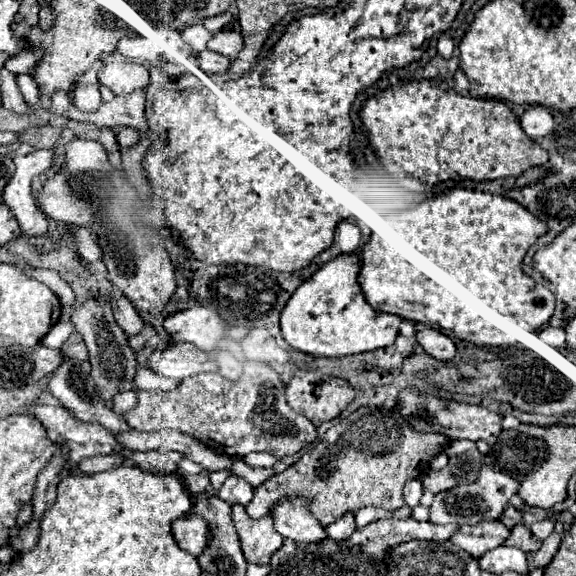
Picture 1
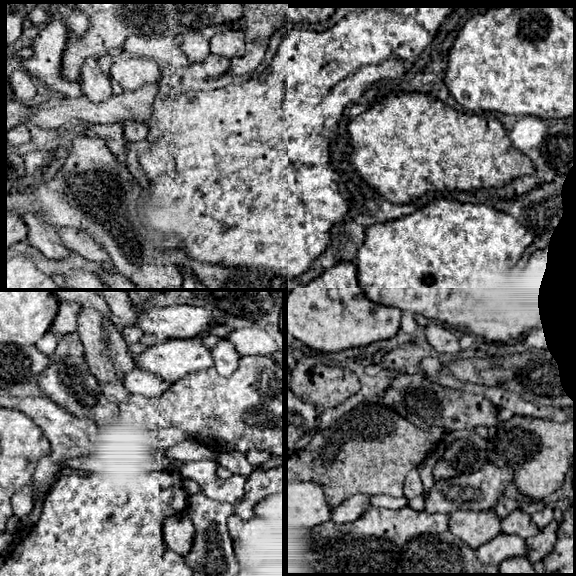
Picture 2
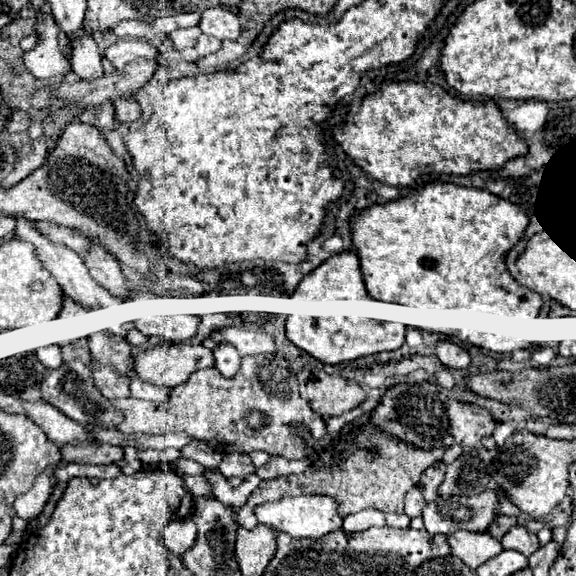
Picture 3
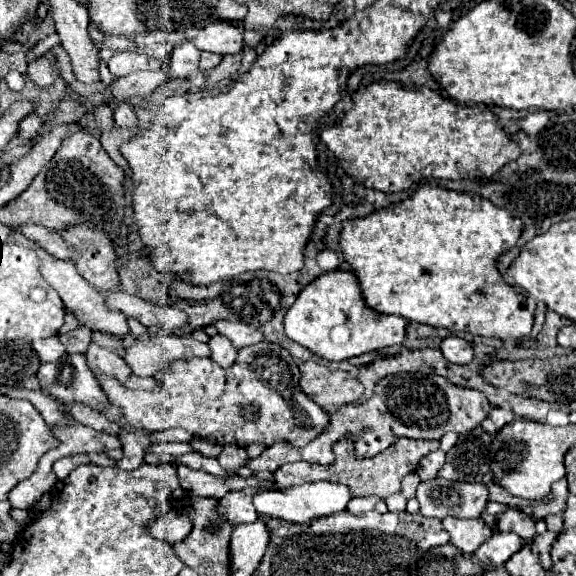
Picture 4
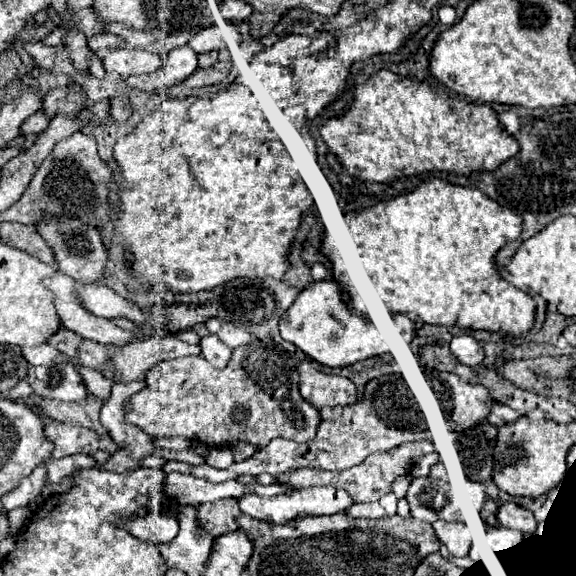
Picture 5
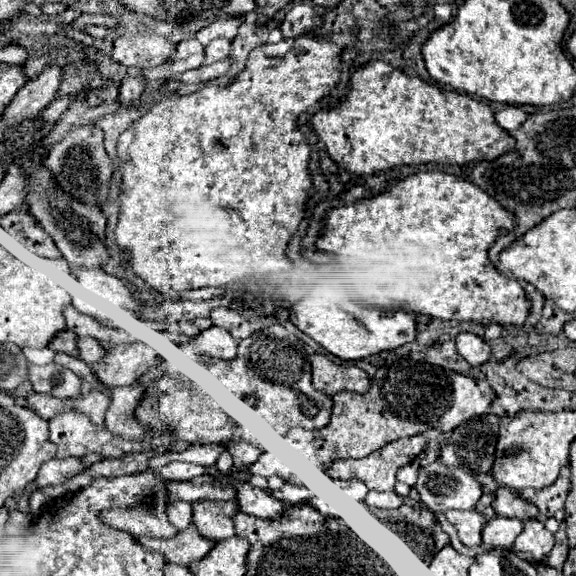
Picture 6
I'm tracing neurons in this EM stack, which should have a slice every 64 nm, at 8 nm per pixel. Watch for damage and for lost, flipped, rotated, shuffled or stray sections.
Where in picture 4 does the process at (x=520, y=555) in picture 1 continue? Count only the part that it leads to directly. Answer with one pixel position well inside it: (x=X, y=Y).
(x=495, y=553)

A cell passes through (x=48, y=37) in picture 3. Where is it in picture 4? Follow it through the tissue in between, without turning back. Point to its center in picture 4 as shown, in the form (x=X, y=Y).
(x=43, y=72)

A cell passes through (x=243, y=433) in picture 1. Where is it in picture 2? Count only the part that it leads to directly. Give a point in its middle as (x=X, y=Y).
(x=252, y=410)

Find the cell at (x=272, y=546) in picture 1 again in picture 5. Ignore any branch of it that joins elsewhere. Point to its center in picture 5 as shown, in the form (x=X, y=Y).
(x=233, y=549)

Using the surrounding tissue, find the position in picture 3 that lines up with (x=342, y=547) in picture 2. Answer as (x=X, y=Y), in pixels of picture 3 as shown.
(x=347, y=565)

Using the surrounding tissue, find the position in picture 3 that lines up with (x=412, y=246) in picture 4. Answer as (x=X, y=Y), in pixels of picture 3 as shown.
(x=412, y=236)

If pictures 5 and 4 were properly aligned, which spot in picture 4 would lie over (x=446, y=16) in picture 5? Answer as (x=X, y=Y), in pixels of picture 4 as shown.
(x=439, y=20)

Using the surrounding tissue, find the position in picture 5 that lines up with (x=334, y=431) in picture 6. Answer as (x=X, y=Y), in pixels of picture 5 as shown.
(x=321, y=441)

